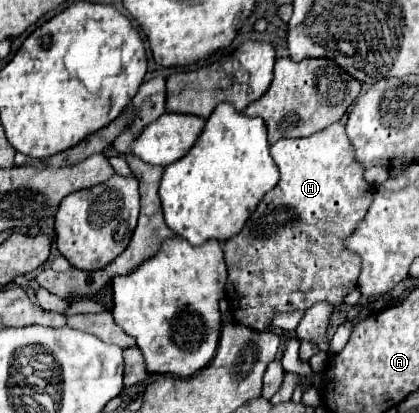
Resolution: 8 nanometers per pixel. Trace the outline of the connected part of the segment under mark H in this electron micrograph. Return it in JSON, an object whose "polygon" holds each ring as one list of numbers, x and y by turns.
{"polygon":[[336,122,308,138,278,140,270,146,270,156,280,168,278,186,264,196,242,232,222,242,228,266,226,298,230,300,232,318,236,324,248,326,256,332,272,330,272,318,282,312,308,310,316,302,338,306,358,286,358,254,350,252,342,240,346,240,358,222,362,222,376,192,376,188,364,180,364,168,354,158,354,146,348,140,342,122]]}

